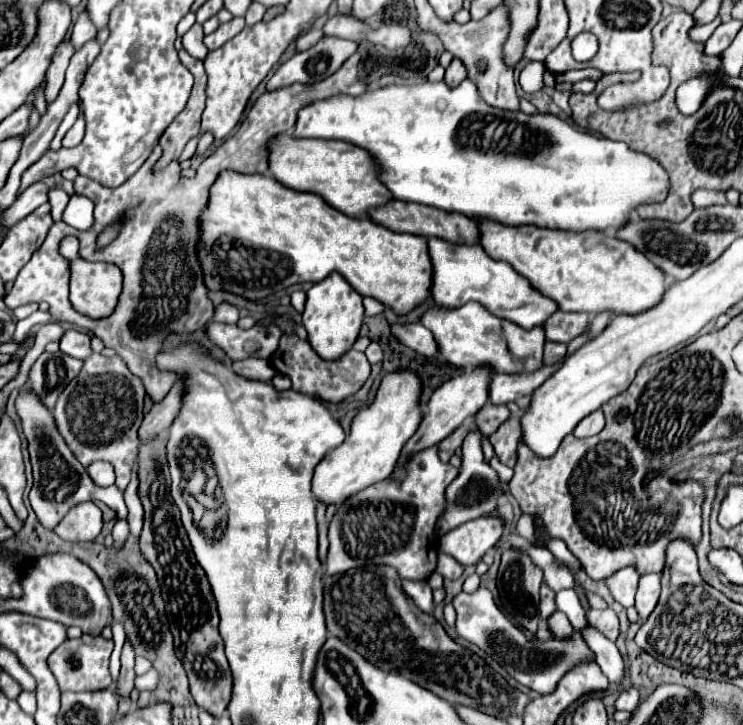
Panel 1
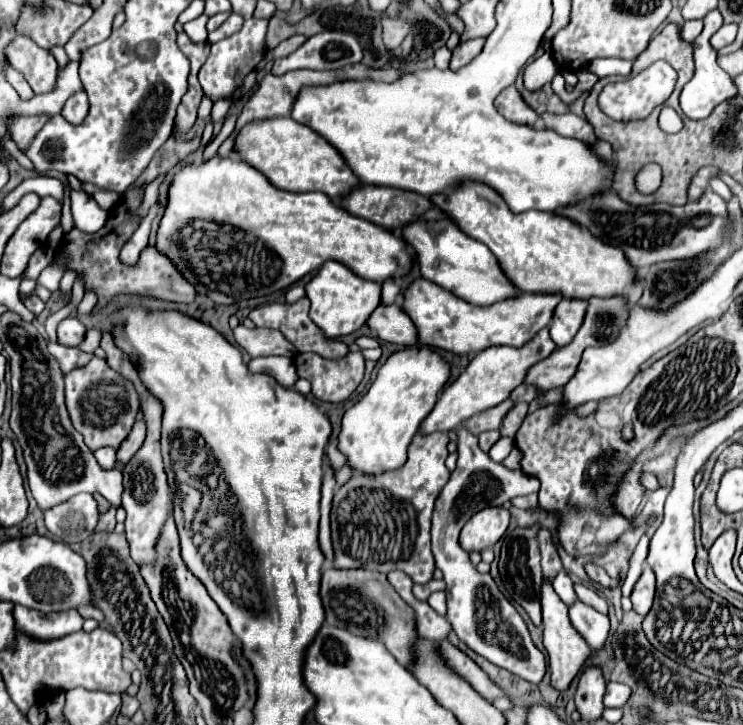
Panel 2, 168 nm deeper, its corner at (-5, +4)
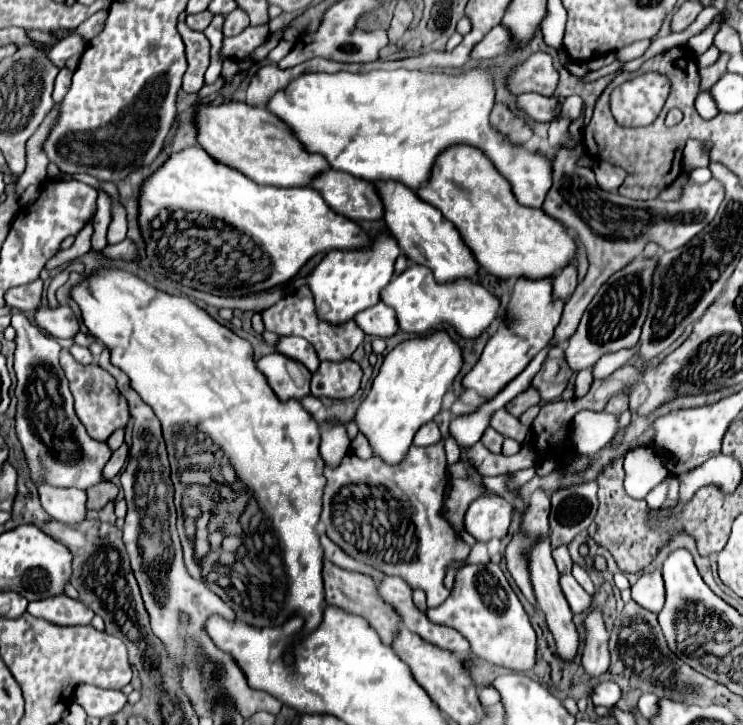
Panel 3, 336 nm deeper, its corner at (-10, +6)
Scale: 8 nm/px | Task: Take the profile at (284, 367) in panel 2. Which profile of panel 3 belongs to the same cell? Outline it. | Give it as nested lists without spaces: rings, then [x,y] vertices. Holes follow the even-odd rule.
[[[268,354],[258,360],[260,372],[266,376],[270,388],[280,400],[300,400],[310,392],[310,370],[284,354]]]

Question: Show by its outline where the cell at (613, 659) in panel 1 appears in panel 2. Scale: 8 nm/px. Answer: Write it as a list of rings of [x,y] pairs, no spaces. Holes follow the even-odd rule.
[[[575,600],[573,606],[569,606],[569,618],[575,630],[585,638],[585,642],[593,650],[601,650],[609,636],[609,618],[595,608],[583,604],[581,600]]]

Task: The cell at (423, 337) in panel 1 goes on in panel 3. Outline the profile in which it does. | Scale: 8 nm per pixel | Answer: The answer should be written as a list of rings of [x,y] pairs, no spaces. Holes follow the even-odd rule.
[[[384,302],[378,304],[378,308],[370,308],[370,312],[360,312],[358,314],[358,326],[368,334],[368,336],[378,336],[378,338],[390,338],[396,332],[400,332],[398,328],[398,318],[394,308],[386,306]]]

